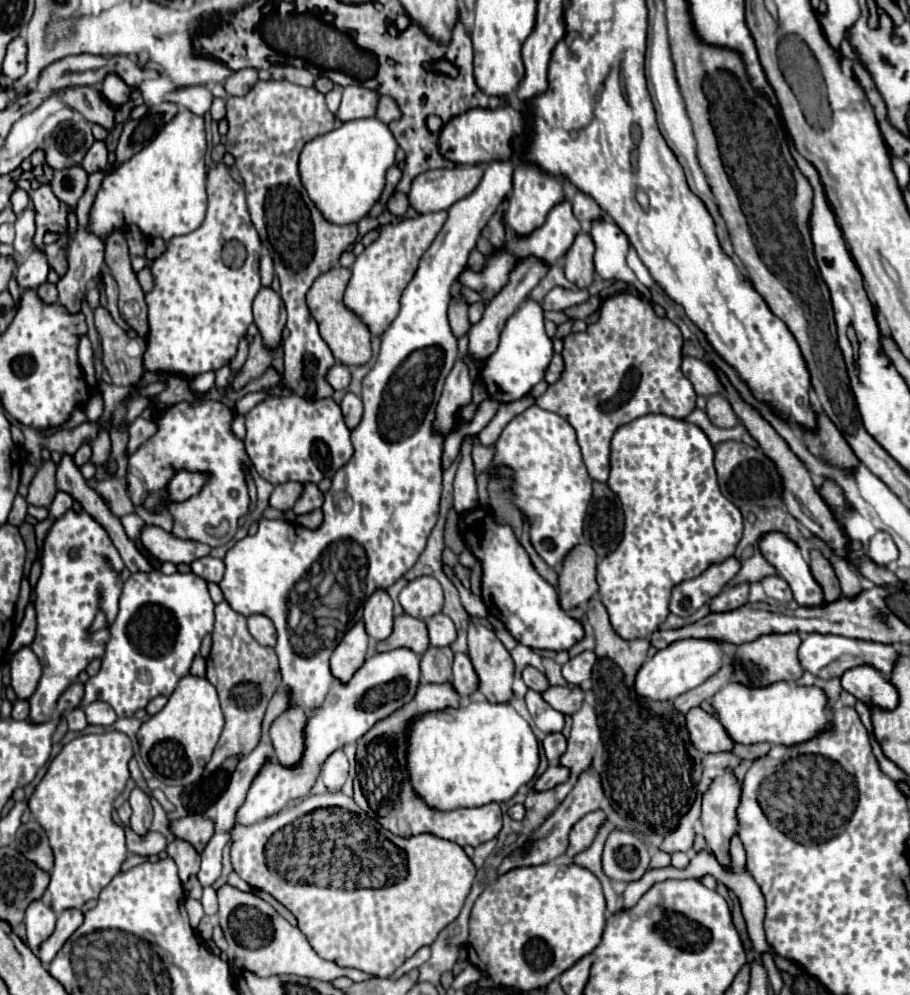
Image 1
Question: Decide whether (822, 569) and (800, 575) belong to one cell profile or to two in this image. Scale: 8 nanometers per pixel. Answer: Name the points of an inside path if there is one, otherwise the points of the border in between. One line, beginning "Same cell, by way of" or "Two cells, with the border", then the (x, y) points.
Two cells, with the border (808, 559), (815, 581), (823, 588), (826, 603)

